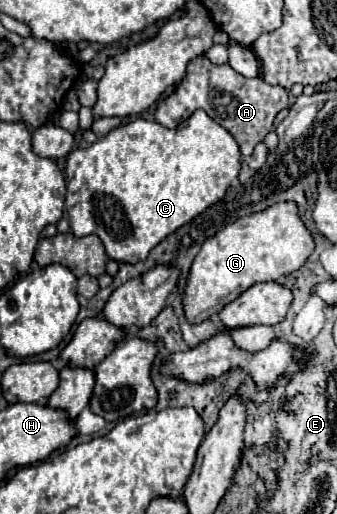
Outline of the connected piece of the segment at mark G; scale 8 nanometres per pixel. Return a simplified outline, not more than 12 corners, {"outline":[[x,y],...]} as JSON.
{"outline":[[294,202],[208,238],[182,296],[188,324],[300,270],[314,240]]}

